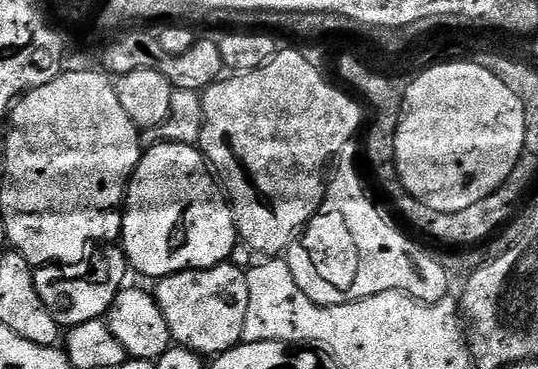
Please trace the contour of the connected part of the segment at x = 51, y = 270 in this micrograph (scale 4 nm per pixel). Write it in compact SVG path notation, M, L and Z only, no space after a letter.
M114 244L99 250L102 251L99 254L91 253L77 268L63 268L61 265L51 264L35 269L36 292L40 294L44 308L52 312L52 320L56 320L59 327L79 326L102 318L118 291L123 289L127 281L126 274L128 275L125 254Z

